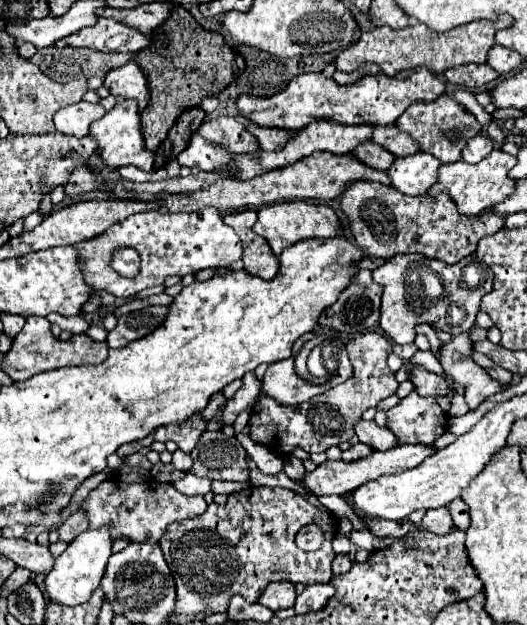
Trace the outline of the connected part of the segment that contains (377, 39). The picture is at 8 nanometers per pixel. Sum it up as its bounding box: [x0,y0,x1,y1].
[333,16,511,76]

